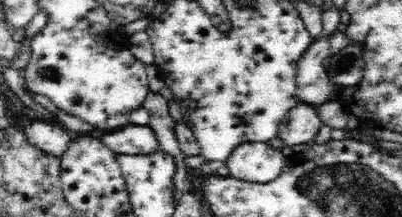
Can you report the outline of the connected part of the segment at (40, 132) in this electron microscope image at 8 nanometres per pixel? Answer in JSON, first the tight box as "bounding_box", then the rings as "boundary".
{"bounding_box":[25,121,71,157],"boundary":[[[33,121],[25,127],[25,137],[37,149],[41,149],[53,157],[61,157],[61,153],[67,149],[67,143],[71,141],[69,131],[57,121],[53,121],[53,123]]]}

